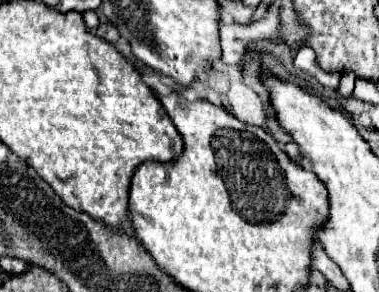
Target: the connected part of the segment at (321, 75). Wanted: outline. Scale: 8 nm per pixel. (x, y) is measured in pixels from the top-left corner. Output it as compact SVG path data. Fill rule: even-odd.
M314 62L312 68L304 68L304 70L308 70L312 76L316 76L318 82L324 84L324 86L328 86L328 88L338 88L338 84L340 84L340 74L336 74L336 72L324 72L318 66L318 62Z

